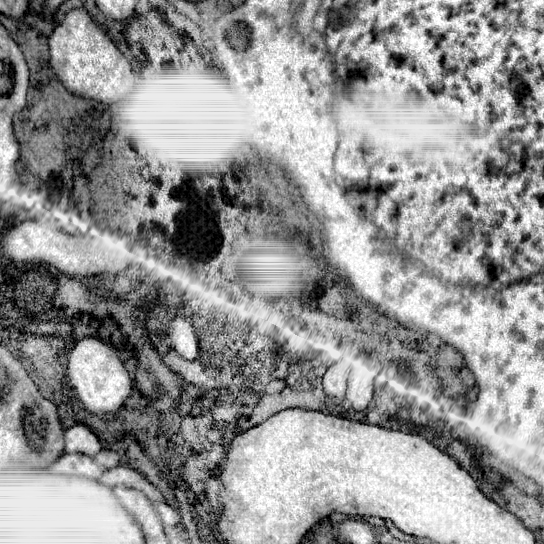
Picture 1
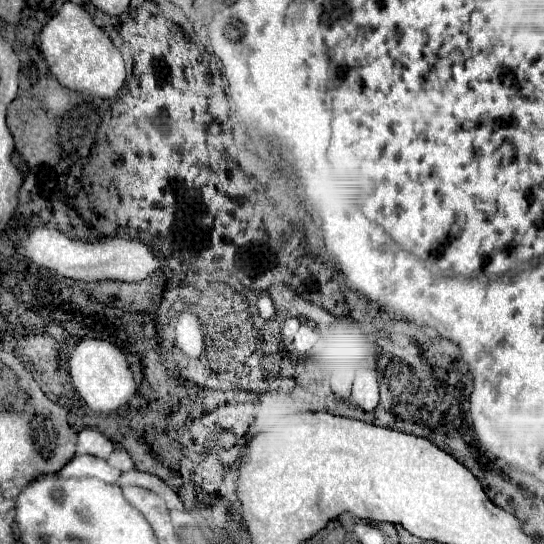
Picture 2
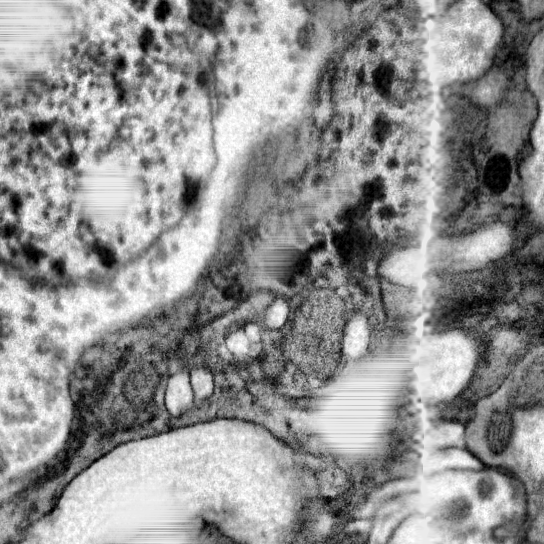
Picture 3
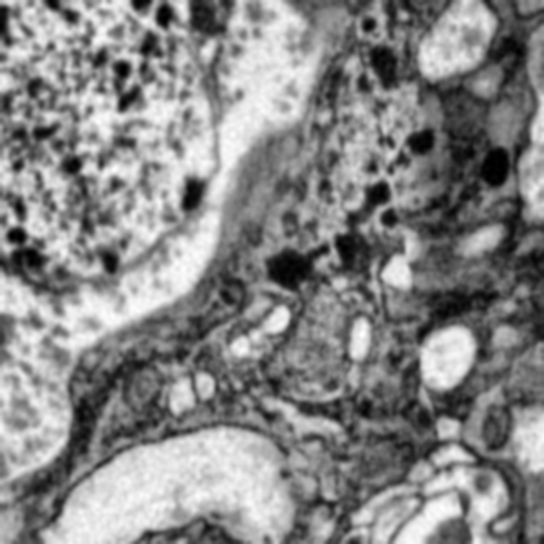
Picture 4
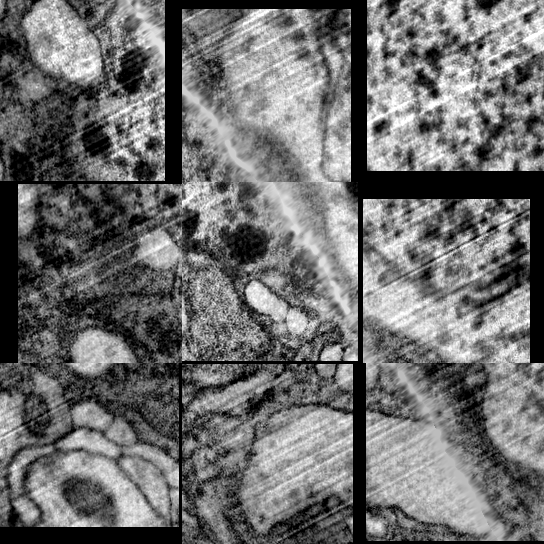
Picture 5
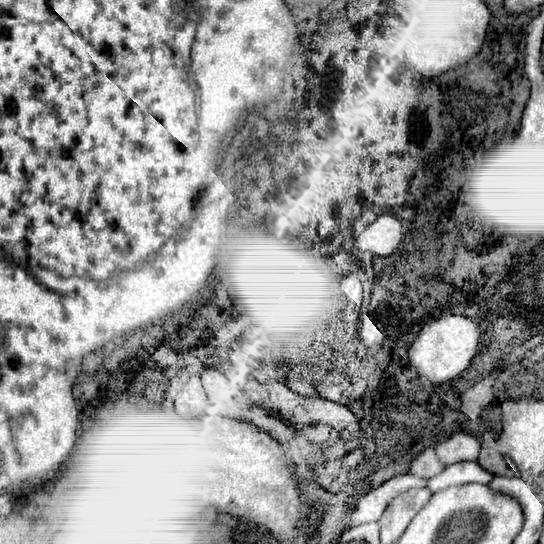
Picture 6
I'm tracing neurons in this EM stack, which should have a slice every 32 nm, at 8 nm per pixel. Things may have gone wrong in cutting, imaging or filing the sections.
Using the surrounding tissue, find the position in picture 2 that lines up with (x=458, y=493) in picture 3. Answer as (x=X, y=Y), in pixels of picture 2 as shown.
(x=84, y=500)

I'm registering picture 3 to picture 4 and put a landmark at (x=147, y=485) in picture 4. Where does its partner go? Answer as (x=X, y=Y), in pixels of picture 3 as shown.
(x=144, y=480)

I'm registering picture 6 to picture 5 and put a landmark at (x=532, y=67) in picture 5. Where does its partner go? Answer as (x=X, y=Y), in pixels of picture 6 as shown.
(x=28, y=88)

